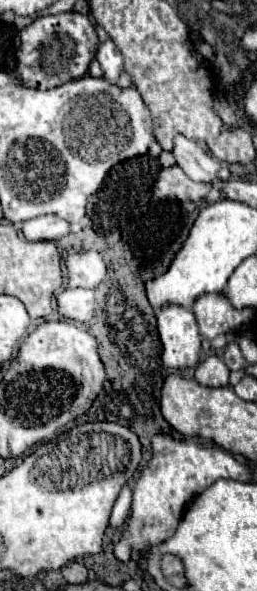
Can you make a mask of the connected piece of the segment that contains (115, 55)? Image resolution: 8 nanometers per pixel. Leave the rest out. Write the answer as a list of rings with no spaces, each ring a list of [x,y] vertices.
[[[112,41],[100,43],[100,47],[96,51],[96,59],[100,61],[100,65],[104,69],[104,79],[114,85],[118,81],[118,77],[124,73],[124,61],[122,61],[122,53],[118,51],[118,47]]]

